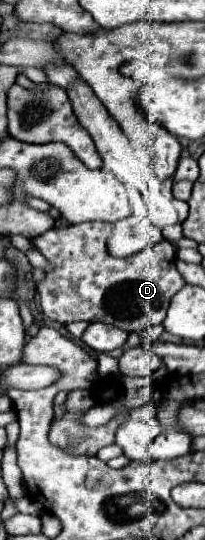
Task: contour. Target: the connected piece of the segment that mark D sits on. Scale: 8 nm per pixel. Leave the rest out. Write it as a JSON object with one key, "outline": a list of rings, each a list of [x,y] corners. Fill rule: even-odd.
{"outline":[[[83,222],[65,230],[51,228],[35,238],[35,246],[53,266],[45,280],[37,284],[45,316],[61,324],[97,320],[125,332],[147,330],[157,316],[163,316],[171,296],[185,286],[175,268],[173,246],[161,240],[133,256],[117,258],[107,252],[111,228],[107,222]]]}

